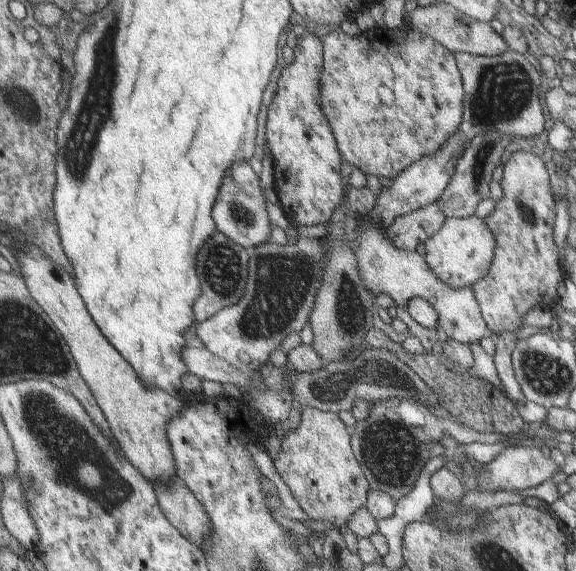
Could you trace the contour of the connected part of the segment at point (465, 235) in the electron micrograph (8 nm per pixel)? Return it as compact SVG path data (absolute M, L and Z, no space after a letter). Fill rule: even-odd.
M445 218L442 227L424 243L427 266L433 275L453 290L470 288L486 277L494 257L495 243L482 218Z

